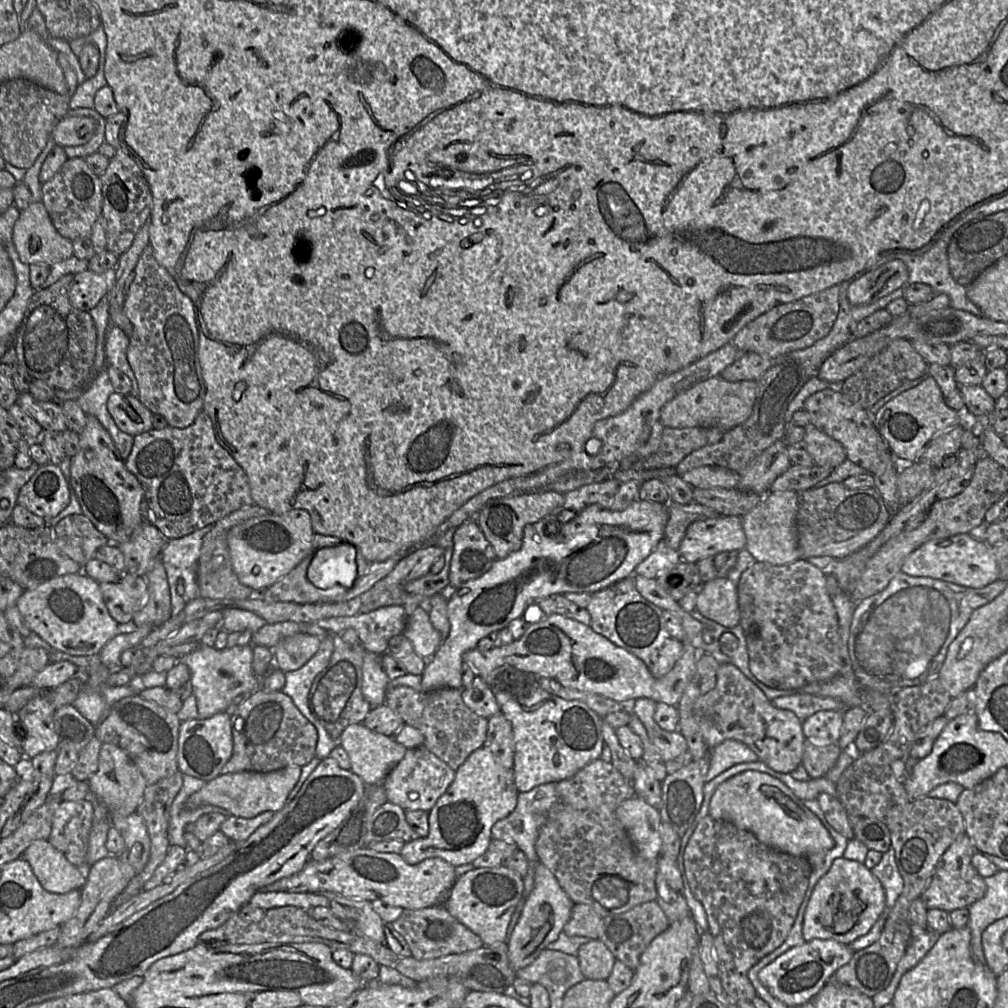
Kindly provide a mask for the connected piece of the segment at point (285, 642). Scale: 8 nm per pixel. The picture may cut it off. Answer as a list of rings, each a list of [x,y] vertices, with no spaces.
[[[300,632],[284,638],[273,649],[274,666],[283,672],[300,669],[318,651],[322,639]]]

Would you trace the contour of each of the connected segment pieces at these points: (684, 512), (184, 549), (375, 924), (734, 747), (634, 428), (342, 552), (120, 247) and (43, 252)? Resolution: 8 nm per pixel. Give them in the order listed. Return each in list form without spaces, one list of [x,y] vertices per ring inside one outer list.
[[[669,502],[667,504],[667,509],[669,518],[662,542],[675,550],[679,548],[690,524],[697,520],[718,518],[722,516],[716,510],[696,502],[691,502],[687,505]]]
[[[208,525],[181,538],[169,539],[160,554],[171,593],[172,615],[198,597],[198,560],[203,537],[212,527]]]
[[[329,891],[318,893],[328,898],[328,907],[336,917],[355,923],[356,930],[365,937],[386,943],[384,928],[387,924],[374,911],[371,901],[351,899]]]
[[[725,740],[709,751],[706,780],[715,778],[736,764],[755,761],[759,761],[758,756],[746,744],[738,740]]]
[[[732,342],[727,343],[726,345],[722,346],[718,350],[709,353],[705,357],[693,362],[692,364],[686,366],[685,368],[669,373],[666,375],[663,375],[659,377],[655,383],[644,393],[639,395],[632,403],[631,405],[621,414],[613,417],[608,417],[605,419],[601,419],[597,421],[592,430],[592,437],[599,440],[601,442],[601,449],[598,453],[594,455],[590,455],[584,450],[573,455],[571,458],[557,463],[550,465],[548,467],[543,468],[542,470],[533,473],[531,475],[525,476],[525,477],[515,477],[515,478],[524,478],[520,482],[520,492],[516,491],[515,493],[528,493],[532,491],[538,491],[543,490],[549,483],[553,482],[556,478],[563,475],[567,471],[571,470],[597,470],[605,465],[607,465],[610,462],[618,461],[622,462],[626,459],[634,459],[634,455],[637,452],[637,450],[646,444],[649,436],[649,430],[651,426],[659,420],[660,418],[660,412],[661,409],[664,407],[666,403],[671,401],[674,397],[679,395],[680,393],[686,391],[687,389],[695,386],[696,384],[703,382],[709,378],[719,376],[724,371],[724,369],[734,363],[736,360],[738,360],[744,352],[742,352],[740,349],[738,349]]]
[[[347,542],[317,550],[307,570],[308,580],[319,589],[349,587],[357,577],[357,553]]]
[[[117,148],[115,155],[110,159],[109,165],[100,175],[102,185],[102,212],[105,220],[106,250],[119,257],[132,245],[133,240],[142,227],[149,220],[153,205],[152,193],[149,184],[137,163],[121,148]]]
[[[31,201],[20,211],[13,227],[12,240],[20,261],[28,265],[47,264],[51,267],[73,255],[73,241],[58,233],[42,202]]]

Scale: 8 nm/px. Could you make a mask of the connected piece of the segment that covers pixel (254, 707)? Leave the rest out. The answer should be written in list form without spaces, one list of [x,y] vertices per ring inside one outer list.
[[[259,688],[231,715],[233,752],[221,775],[243,771],[269,773],[308,764],[316,757],[318,731],[283,691]]]

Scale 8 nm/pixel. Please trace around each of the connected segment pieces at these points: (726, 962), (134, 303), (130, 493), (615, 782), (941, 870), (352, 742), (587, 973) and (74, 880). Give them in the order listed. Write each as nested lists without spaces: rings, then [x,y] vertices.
[[[702,818],[683,853],[683,876],[694,897],[703,905],[708,930],[717,955],[718,975],[731,1003],[751,1002],[757,993],[748,978],[749,970],[772,953],[787,938],[808,889],[812,868],[805,857],[791,856],[761,843],[751,832],[713,818]]]
[[[151,245],[146,246],[141,253],[133,273],[134,278],[126,291],[122,309],[133,325],[133,332],[129,336],[129,345],[127,347],[127,360],[138,382],[139,394],[137,397],[142,404],[144,404],[151,412],[153,412],[153,414],[159,414],[165,417],[169,426],[176,428],[188,427],[194,423],[198,414],[203,410],[203,402],[206,393],[206,385],[202,376],[202,370],[198,359],[199,335],[194,304],[192,300],[179,289],[176,281],[169,274],[169,272],[157,262]]]
[[[87,415],[86,425],[79,434],[79,450],[71,458],[70,485],[79,501],[82,514],[106,536],[109,543],[119,545],[131,538],[142,524],[141,503],[144,489],[125,466],[105,427],[93,415]]]
[[[598,758],[589,762],[572,777],[556,782],[556,791],[558,799],[538,830],[535,851],[539,862],[552,872],[573,903],[592,907],[604,919],[656,900],[657,858],[646,859],[636,853],[627,832],[616,816],[618,806],[623,801],[635,797],[632,781],[624,777],[610,761]]]
[[[966,833],[960,835],[944,852],[928,887],[920,897],[927,910],[939,909],[950,913],[957,909],[968,908],[985,895],[984,878],[977,873],[971,863],[975,852],[976,849]]]
[[[361,723],[346,727],[338,741],[349,755],[350,770],[366,785],[382,783],[408,750],[393,736],[376,733]]]
[[[600,939],[583,944],[578,951],[581,973],[585,979],[606,980],[612,972],[616,958]]]
[[[48,840],[34,841],[21,857],[30,864],[40,884],[48,892],[64,894],[82,889],[87,882],[86,869],[72,865]]]

